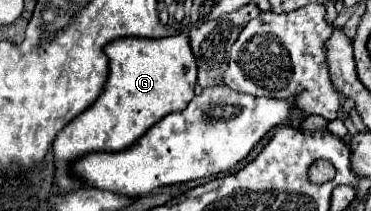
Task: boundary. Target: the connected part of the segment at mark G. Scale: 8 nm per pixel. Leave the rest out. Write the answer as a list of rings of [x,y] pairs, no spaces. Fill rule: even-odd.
[[[175,35],[165,39],[115,39],[105,47],[109,57],[109,79],[97,103],[85,113],[65,125],[55,143],[55,187],[59,193],[79,191],[83,181],[73,175],[71,167],[77,159],[89,153],[119,153],[139,141],[149,127],[167,117],[173,111],[181,111],[193,99],[197,83],[197,65],[189,47],[187,35]]]

